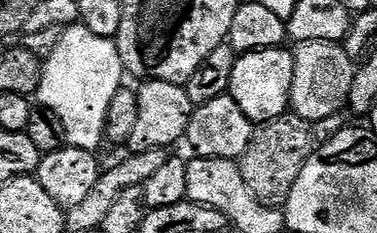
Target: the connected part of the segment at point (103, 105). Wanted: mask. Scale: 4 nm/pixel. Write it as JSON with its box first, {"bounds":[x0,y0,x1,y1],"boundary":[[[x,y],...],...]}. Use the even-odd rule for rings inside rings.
{"bounds":[38,26,125,152],"boundary":[[[73,26],[64,29],[62,42],[58,42],[58,46],[54,46],[54,54],[50,54],[44,60],[44,73],[38,100],[43,107],[54,110],[54,114],[62,118],[66,126],[66,141],[71,147],[96,152],[99,144],[105,143],[104,123],[106,114],[110,110],[110,102],[114,94],[118,94],[125,80],[124,63],[116,49],[116,41],[98,38],[98,34],[90,34],[90,30],[86,30],[83,26]]]}

